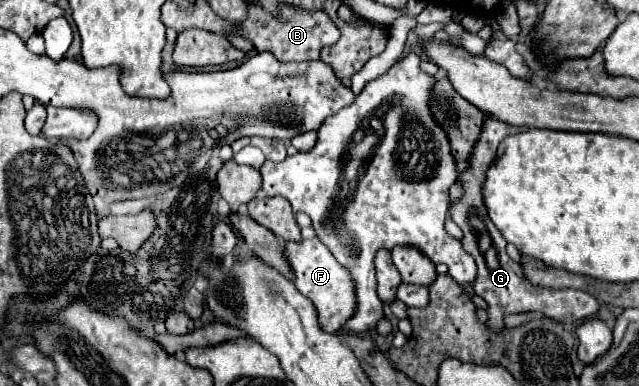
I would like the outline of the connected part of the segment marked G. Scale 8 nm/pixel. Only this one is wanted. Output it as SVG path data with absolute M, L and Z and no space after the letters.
M491 115L485 117L481 135L479 135L475 149L473 149L469 161L467 161L467 167L463 171L459 171L459 175L457 175L457 183L463 187L463 197L453 201L451 207L449 207L449 217L463 231L461 245L465 247L465 251L477 263L477 277L469 285L475 291L475 295L485 299L487 313L489 313L487 329L493 331L493 333L501 333L505 329L503 319L505 319L505 315L511 315L511 313L537 311L543 317L549 317L549 319L555 319L555 321L561 321L561 323L575 323L575 321L583 321L587 317L597 315L597 311L601 309L601 303L597 303L597 299L591 297L585 291L575 291L575 289L555 291L555 289L541 289L541 287L535 287L535 285L527 285L527 281L523 279L523 273L521 273L521 265L507 255L507 251L505 251L507 241L503 239L501 231L489 219L485 199L483 199L483 185L485 185L485 179L487 179L485 173L493 165L493 161L497 159L499 143L505 137L515 135L519 131L523 131L523 127L515 129L513 125L503 123L503 121L499 121Z

